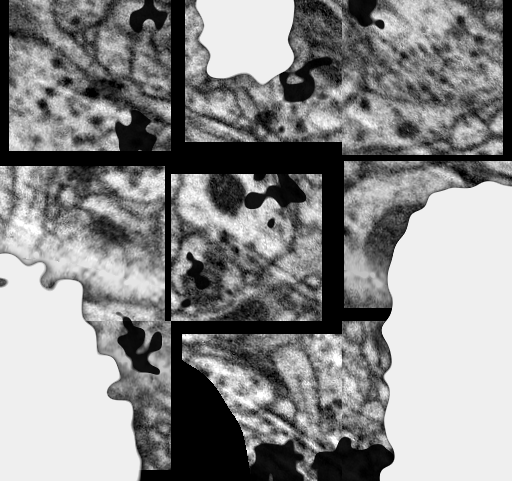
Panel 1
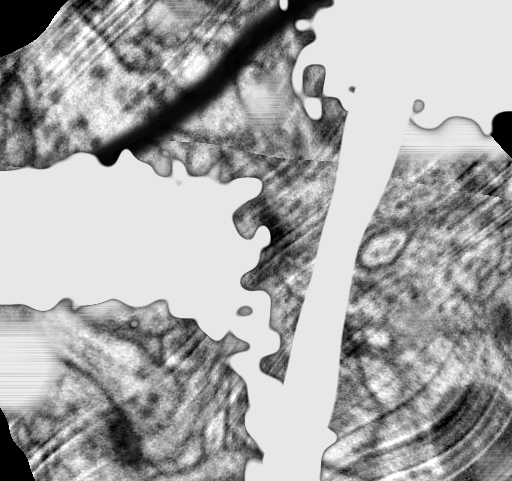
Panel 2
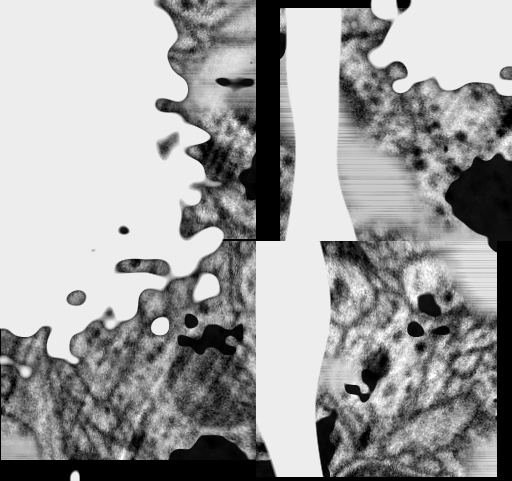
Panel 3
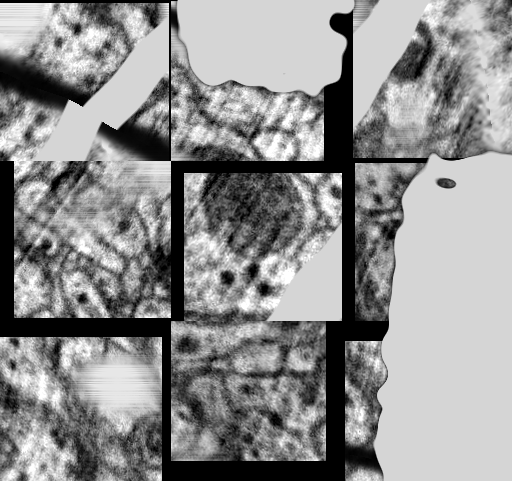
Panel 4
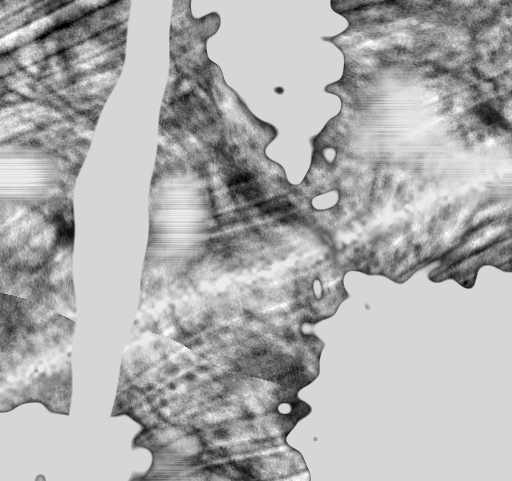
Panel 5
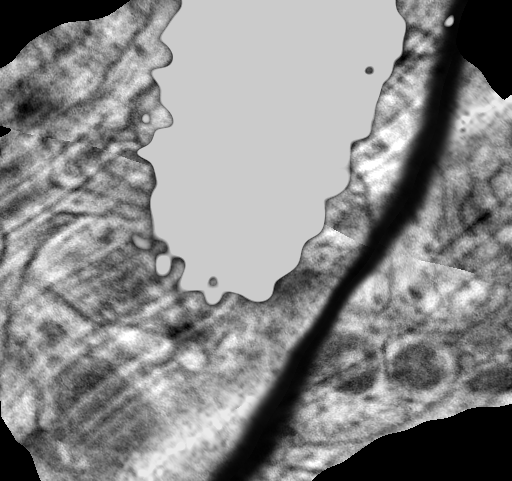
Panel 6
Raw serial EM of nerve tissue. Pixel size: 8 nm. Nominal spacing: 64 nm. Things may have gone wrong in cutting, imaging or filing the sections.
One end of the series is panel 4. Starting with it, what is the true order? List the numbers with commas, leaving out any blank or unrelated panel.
4, 1, 3, 5, 6, 2

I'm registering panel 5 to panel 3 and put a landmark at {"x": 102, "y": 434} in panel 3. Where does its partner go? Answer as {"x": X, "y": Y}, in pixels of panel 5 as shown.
{"x": 182, "y": 458}

